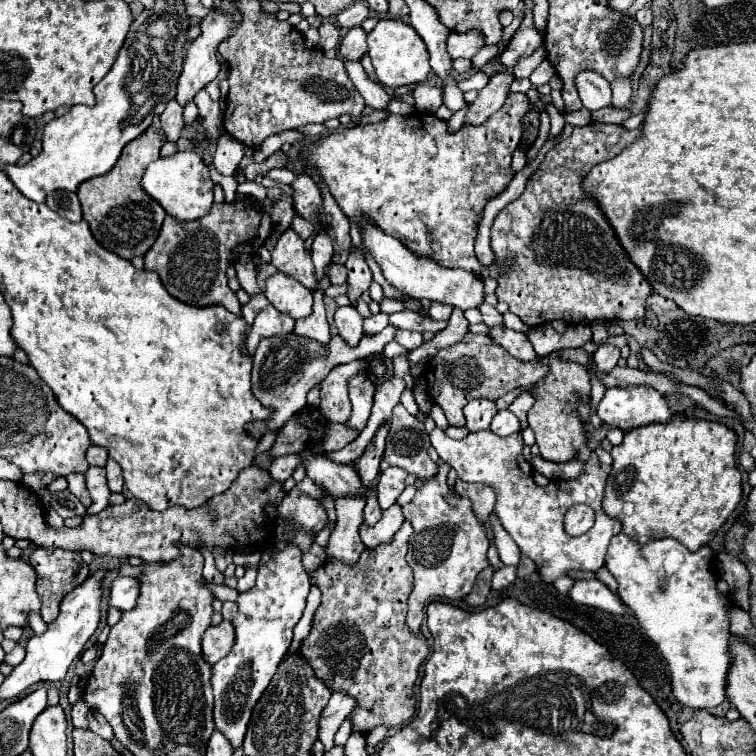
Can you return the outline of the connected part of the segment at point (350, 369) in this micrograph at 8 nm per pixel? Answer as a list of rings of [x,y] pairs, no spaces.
[[[375,357],[361,359],[361,361],[351,361],[347,365],[337,365],[331,369],[331,373],[323,379],[321,383],[321,413],[331,421],[331,423],[341,423],[349,419],[351,413],[351,401],[349,401],[349,389],[347,381],[349,377],[357,373],[369,373],[369,363]]]

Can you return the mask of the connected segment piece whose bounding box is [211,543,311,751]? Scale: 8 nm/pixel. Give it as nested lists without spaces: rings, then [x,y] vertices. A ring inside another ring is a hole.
[[[289,543],[267,563],[259,565],[255,585],[237,597],[239,613],[231,621],[235,627],[235,645],[229,655],[211,667],[215,731],[225,735],[235,751],[241,747],[253,707],[271,683],[271,677],[277,673],[279,663],[291,645],[293,627],[303,615],[309,587],[307,571],[301,565],[301,549]]]

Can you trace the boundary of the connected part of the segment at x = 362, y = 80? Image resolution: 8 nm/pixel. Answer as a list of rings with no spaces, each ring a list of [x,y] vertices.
[[[347,61],[345,67],[347,67],[347,73],[349,73],[353,85],[355,85],[357,91],[361,93],[361,97],[365,99],[367,107],[371,107],[371,109],[375,109],[375,111],[387,111],[387,105],[389,105],[389,101],[391,101],[391,95],[387,95],[387,91],[385,91],[379,83],[371,81],[371,79],[365,75],[361,63]]]

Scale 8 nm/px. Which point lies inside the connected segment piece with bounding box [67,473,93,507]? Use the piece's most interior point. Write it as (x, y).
(76, 481)

